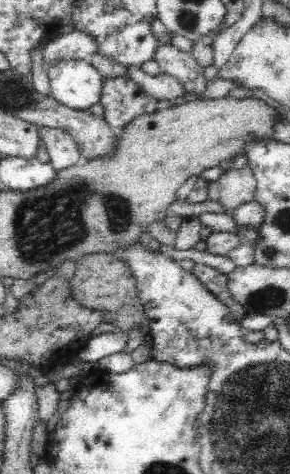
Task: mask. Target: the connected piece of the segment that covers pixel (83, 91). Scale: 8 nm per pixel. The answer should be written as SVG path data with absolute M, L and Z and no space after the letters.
M64 59L46 68L51 96L73 110L87 110L98 103L102 79L88 59Z

